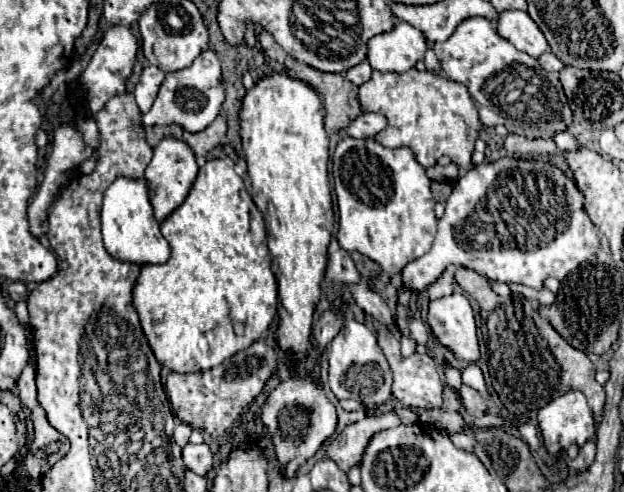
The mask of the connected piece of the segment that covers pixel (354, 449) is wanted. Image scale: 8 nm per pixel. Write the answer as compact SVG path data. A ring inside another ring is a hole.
M384 412L380 416L366 416L354 424L348 424L330 444L326 446L328 456L346 472L350 466L356 466L362 460L364 448L368 446L370 438L386 428L394 428L400 424L396 412Z

